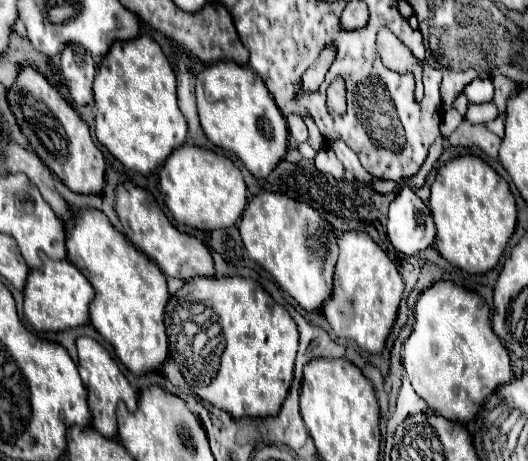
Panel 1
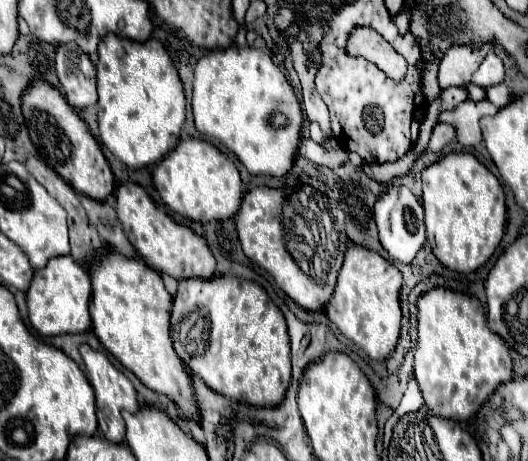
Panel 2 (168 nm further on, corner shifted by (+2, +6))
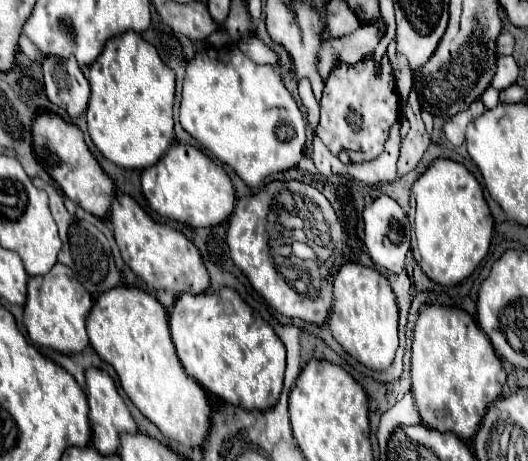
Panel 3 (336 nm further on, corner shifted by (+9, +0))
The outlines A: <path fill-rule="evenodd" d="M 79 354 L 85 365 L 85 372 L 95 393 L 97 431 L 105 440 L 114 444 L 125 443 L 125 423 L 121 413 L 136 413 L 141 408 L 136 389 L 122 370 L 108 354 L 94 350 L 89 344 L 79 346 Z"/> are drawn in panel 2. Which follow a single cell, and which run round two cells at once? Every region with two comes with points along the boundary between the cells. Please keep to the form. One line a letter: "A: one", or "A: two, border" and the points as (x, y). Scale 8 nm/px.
A: one

